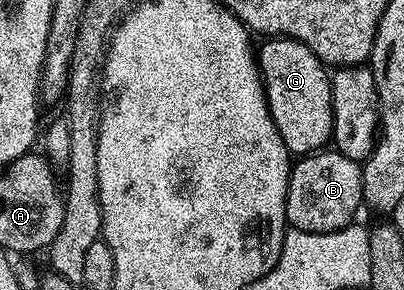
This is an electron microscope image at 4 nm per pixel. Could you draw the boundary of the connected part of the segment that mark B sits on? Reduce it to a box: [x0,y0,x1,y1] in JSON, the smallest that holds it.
[285,150,363,232]

